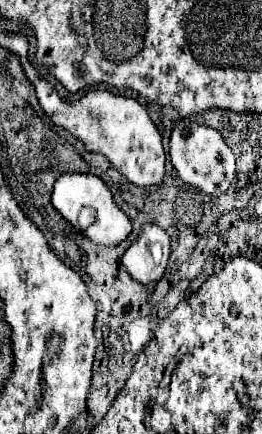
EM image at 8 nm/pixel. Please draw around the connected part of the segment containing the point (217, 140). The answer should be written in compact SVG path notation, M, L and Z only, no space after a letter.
M179 120L171 132L169 158L179 178L193 188L229 188L235 178L235 156L221 134L191 120Z

